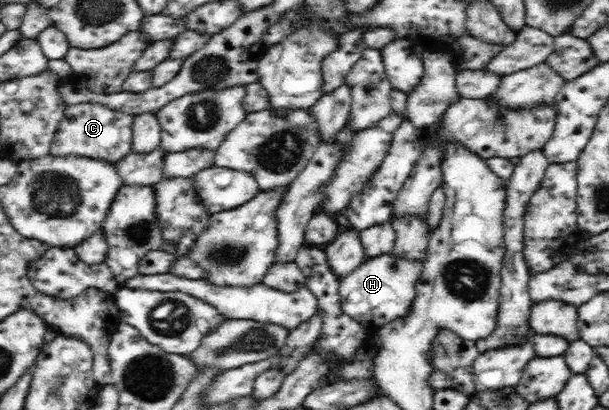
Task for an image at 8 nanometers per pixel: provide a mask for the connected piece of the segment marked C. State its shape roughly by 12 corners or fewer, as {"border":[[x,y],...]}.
{"border":[[66,107],[50,155],[117,163],[133,151],[135,115]]}

